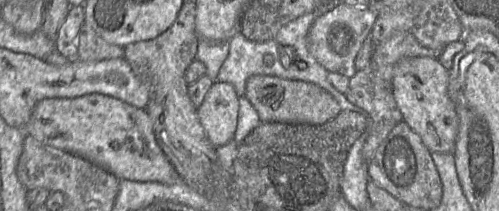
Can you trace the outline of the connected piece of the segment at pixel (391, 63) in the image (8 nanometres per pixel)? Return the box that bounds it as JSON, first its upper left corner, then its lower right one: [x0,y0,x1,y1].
[345,31,440,162]

